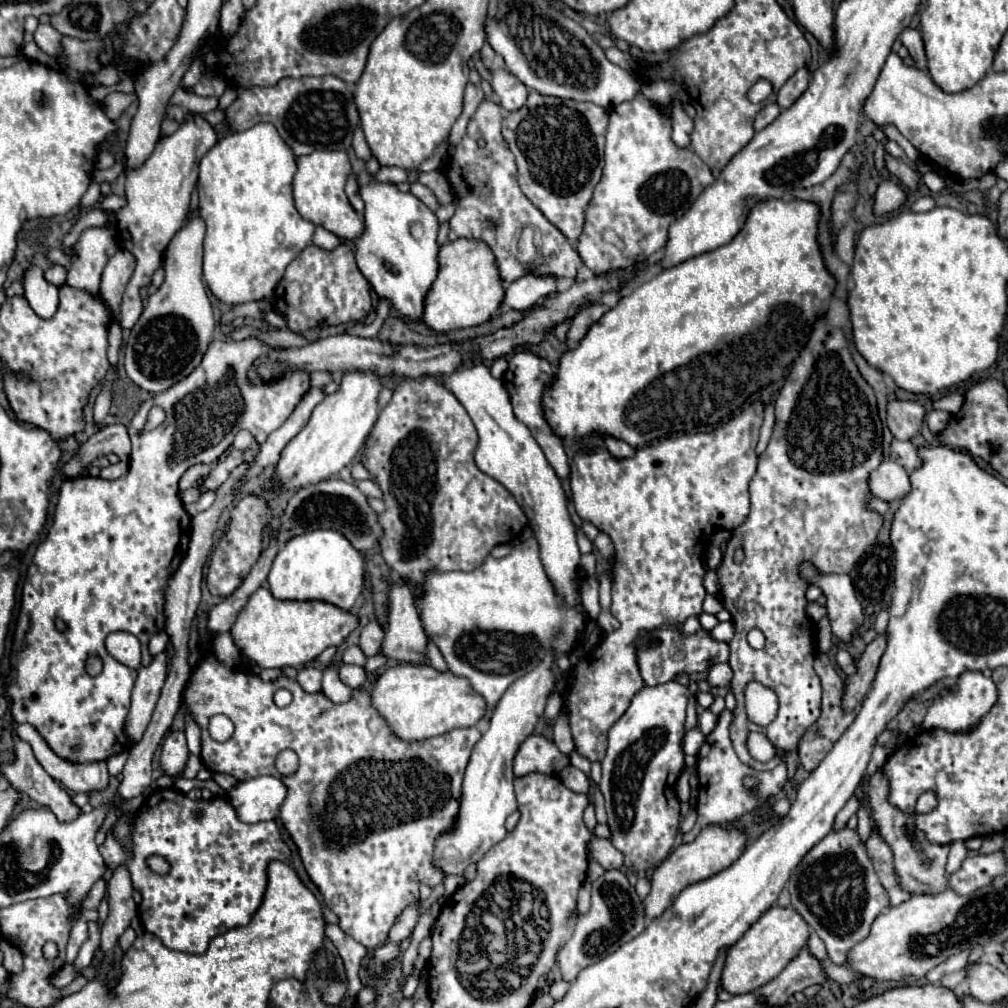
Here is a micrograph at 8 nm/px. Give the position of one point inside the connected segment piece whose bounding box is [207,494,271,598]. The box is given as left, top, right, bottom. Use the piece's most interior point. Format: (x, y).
(239, 547)

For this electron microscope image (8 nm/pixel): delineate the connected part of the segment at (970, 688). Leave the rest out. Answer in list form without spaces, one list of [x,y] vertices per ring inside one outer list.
[[[965,670],[953,684],[951,690],[947,690],[945,694],[939,694],[933,704],[929,706],[929,712],[923,720],[923,728],[925,730],[935,730],[935,728],[943,728],[947,732],[967,732],[971,728],[975,728],[981,720],[981,716],[985,716],[991,706],[997,702],[997,688],[993,684],[991,678],[983,676],[981,672],[975,670]]]

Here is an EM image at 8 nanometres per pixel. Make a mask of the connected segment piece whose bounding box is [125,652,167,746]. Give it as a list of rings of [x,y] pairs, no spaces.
[[[165,652],[155,656],[151,666],[139,668],[139,676],[137,676],[133,696],[131,696],[131,710],[129,710],[127,726],[125,726],[125,736],[131,746],[139,742],[139,738],[143,738],[143,732],[151,720],[153,708],[165,684],[165,674],[167,674],[167,654]]]

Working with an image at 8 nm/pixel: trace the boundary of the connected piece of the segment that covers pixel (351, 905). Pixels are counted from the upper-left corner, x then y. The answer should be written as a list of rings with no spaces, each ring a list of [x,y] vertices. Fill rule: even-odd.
[[[207,654],[193,668],[170,731],[185,727],[186,711],[201,728],[203,764],[207,770],[231,774],[237,780],[265,774],[283,780],[287,798],[279,818],[295,840],[307,874],[321,890],[325,902],[331,902],[331,910],[343,918],[343,932],[359,944],[375,948],[387,940],[397,914],[407,904],[419,900],[419,882],[427,882],[431,888],[443,882],[443,874],[431,864],[433,844],[441,832],[453,826],[459,812],[465,766],[473,746],[481,738],[475,726],[455,728],[421,742],[405,742],[393,734],[385,718],[375,710],[369,690],[357,690],[349,702],[335,704],[323,692],[303,692],[295,680],[285,676],[275,682],[263,682],[257,674],[221,664],[215,654]],[[279,688],[287,688],[293,694],[293,702],[285,708],[277,708],[273,702],[273,694]],[[215,714],[223,714],[235,724],[235,732],[225,744],[215,742],[207,732],[209,718]],[[285,748],[295,750],[301,760],[299,770],[291,776],[281,776],[275,768],[275,756]]]

